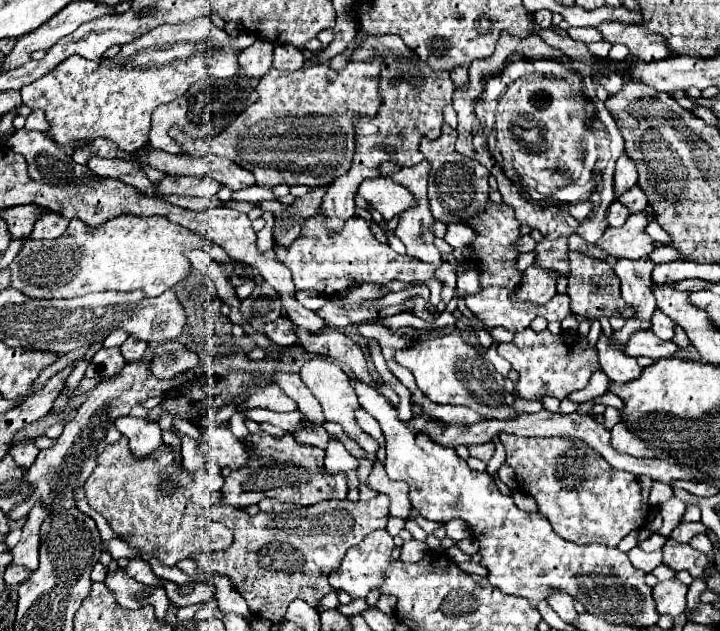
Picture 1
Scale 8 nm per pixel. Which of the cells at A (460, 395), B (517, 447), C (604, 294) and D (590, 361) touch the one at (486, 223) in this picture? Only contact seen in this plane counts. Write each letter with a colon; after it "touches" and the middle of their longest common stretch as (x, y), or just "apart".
A: apart
B: apart
C: touches (570, 302)
D: touches (522, 329)

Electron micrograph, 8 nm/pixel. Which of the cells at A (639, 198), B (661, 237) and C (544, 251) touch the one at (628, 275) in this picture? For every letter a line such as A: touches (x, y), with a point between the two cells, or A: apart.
A: apart
B: apart
C: apart

